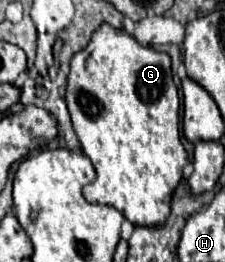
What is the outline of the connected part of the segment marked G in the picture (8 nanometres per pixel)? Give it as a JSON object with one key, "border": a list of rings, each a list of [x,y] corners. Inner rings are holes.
{"border":[[[101,25],[101,29],[97,29],[93,33],[91,43],[71,59],[71,73],[69,73],[69,83],[67,83],[67,95],[65,95],[65,99],[67,99],[67,107],[69,107],[69,113],[71,113],[73,129],[75,129],[77,137],[79,137],[81,149],[91,159],[91,163],[93,163],[93,167],[97,171],[97,179],[83,189],[83,197],[89,203],[101,203],[101,205],[115,207],[135,227],[161,227],[161,225],[165,225],[165,221],[171,215],[171,195],[173,195],[173,191],[177,189],[177,185],[183,179],[183,165],[189,163],[187,151],[185,151],[185,147],[181,145],[181,139],[179,139],[179,93],[177,93],[177,87],[173,83],[173,77],[171,77],[171,59],[169,59],[169,55],[161,53],[161,51],[155,51],[151,47],[139,45],[123,29],[117,31],[117,29],[109,27],[109,25]]]}

